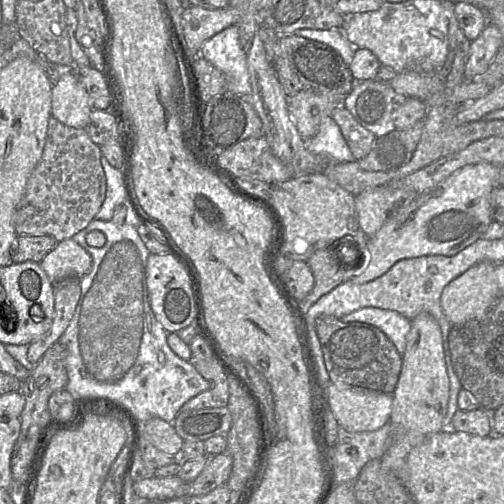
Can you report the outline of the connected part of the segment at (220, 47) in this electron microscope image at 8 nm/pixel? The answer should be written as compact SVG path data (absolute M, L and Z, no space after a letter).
M236 24L208 39L201 47L200 55L225 74L229 92L252 93L247 58L240 45Z

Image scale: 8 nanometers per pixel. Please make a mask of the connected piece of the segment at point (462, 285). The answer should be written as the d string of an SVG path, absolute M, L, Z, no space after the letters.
M488 261L477 263L445 286L440 305L452 325L480 319L500 296L495 266Z

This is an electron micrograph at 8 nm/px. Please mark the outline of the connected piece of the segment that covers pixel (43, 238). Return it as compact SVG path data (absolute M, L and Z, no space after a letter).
M22 234L14 244L12 262L22 263L25 261L40 262L44 256L57 244L57 240L45 234Z

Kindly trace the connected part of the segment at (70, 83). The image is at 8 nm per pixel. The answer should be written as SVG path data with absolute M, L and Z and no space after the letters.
M67 72L53 83L51 116L62 124L84 129L92 109L89 95L74 73Z

